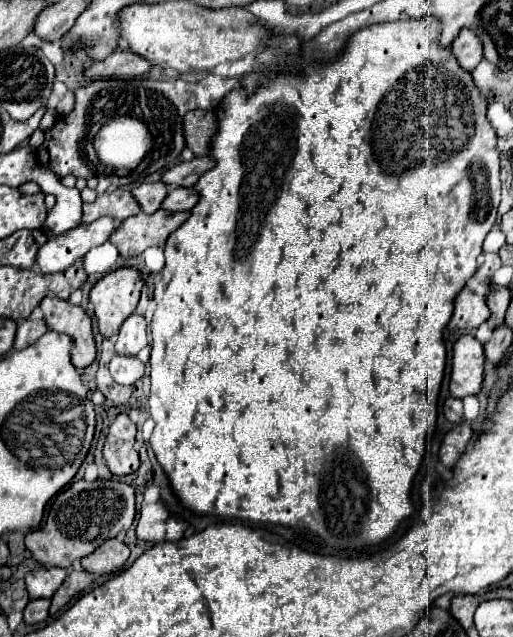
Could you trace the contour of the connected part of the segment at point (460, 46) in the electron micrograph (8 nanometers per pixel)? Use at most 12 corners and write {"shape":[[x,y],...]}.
{"shape":[[462,29],[452,43],[458,65],[472,71],[482,59],[482,41]]}

